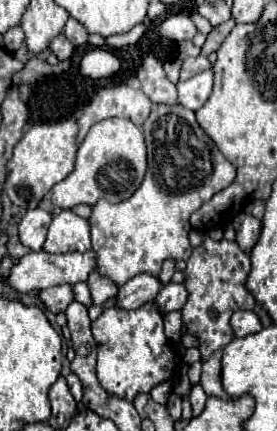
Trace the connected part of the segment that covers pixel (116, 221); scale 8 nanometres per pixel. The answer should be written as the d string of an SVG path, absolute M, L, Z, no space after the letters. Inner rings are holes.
M158 104L156 108L152 108L142 128L148 146L148 172L144 176L144 182L124 202L110 204L108 200L98 200L92 206L92 216L88 220L92 228L92 248L98 254L98 272L102 276L108 276L118 286L122 286L126 280L134 278L136 274L148 272L158 276L162 262L166 258L188 260L192 252L192 246L188 242L190 214L196 212L204 202L208 202L216 192L232 184L236 176L234 166L220 154L220 150L212 144L212 140L204 134L192 110L186 110L180 104L174 106Z

